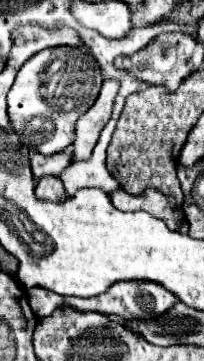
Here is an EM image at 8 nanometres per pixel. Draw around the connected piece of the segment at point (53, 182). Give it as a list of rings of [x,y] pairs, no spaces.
[[[42,176],[38,180],[36,194],[38,194],[38,198],[44,198],[48,202],[64,202],[68,198],[64,184],[60,182],[58,176]]]

